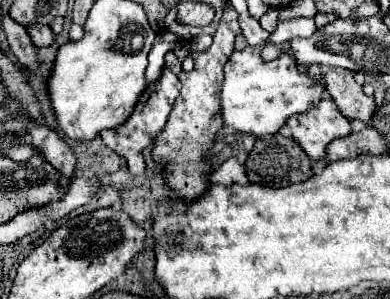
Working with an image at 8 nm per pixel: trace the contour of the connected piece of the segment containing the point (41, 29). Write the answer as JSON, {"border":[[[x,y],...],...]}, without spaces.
{"border":[[[40,23],[28,27],[28,33],[30,33],[30,37],[32,37],[32,41],[34,41],[36,47],[48,47],[56,39],[54,33],[52,33],[52,29],[48,25],[40,25]]]}

